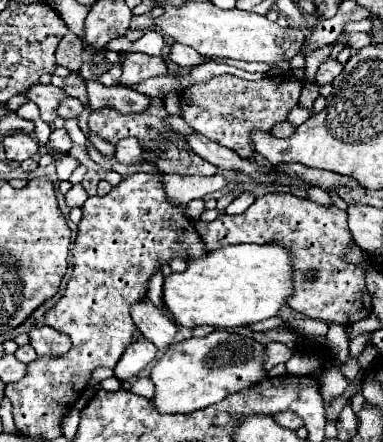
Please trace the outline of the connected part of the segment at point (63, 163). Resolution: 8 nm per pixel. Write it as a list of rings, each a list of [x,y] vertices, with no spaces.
[[[50,150],[50,154],[56,158],[56,170],[58,170],[58,180],[68,180],[70,174],[80,166],[76,158],[72,158],[68,152],[60,154],[56,150]]]

